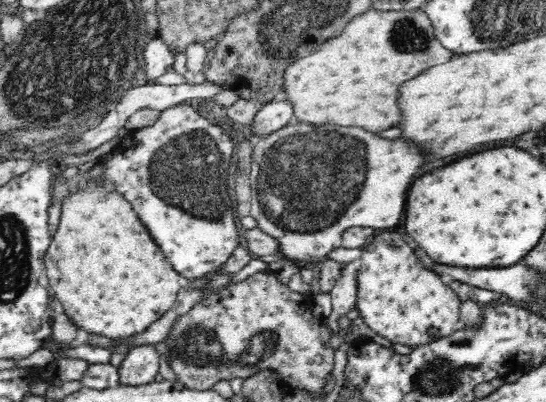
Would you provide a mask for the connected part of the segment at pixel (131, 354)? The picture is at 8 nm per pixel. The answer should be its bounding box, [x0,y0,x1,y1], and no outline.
[119,345,159,385]

